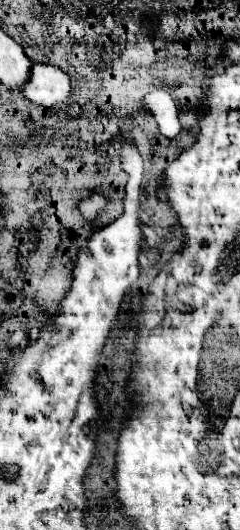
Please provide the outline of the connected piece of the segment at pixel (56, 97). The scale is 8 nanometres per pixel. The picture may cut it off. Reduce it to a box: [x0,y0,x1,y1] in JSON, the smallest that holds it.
[20,63,70,109]

